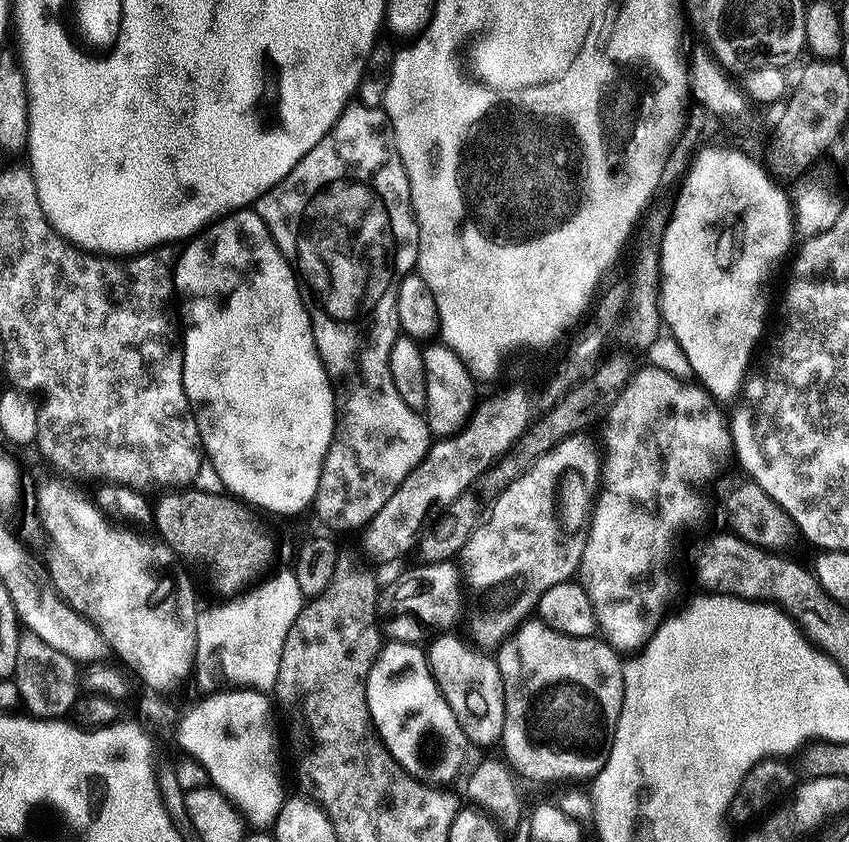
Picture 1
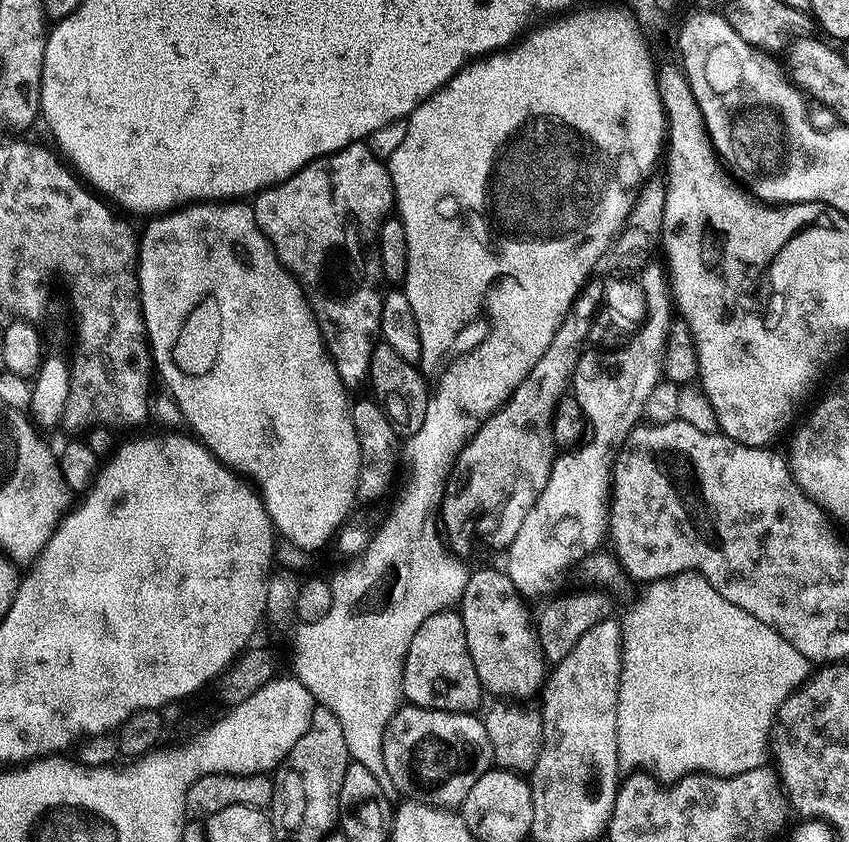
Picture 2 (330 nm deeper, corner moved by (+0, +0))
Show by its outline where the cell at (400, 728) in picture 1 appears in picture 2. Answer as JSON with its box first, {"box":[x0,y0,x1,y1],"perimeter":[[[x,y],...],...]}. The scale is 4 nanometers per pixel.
{"box":[382,703,492,810],"perimeter":[[[405,703],[386,726],[386,734],[382,738],[382,758],[386,762],[386,774],[390,774],[390,782],[394,782],[401,797],[404,795],[404,798],[418,804],[456,810],[463,804],[466,794],[470,794],[470,786],[478,782],[480,767],[492,760],[492,750],[488,747],[484,722],[479,715],[440,712],[436,708],[419,708],[416,704]]]}

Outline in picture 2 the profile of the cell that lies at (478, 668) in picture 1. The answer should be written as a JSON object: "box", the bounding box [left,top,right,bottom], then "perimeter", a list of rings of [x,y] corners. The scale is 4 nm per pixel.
{"box":[403,610,482,712],"perimeter":[[[449,610],[430,614],[410,641],[410,650],[406,650],[404,659],[404,695],[403,699],[419,708],[436,708],[440,712],[477,711],[482,689],[470,650],[466,646],[464,627],[459,611]]]}

